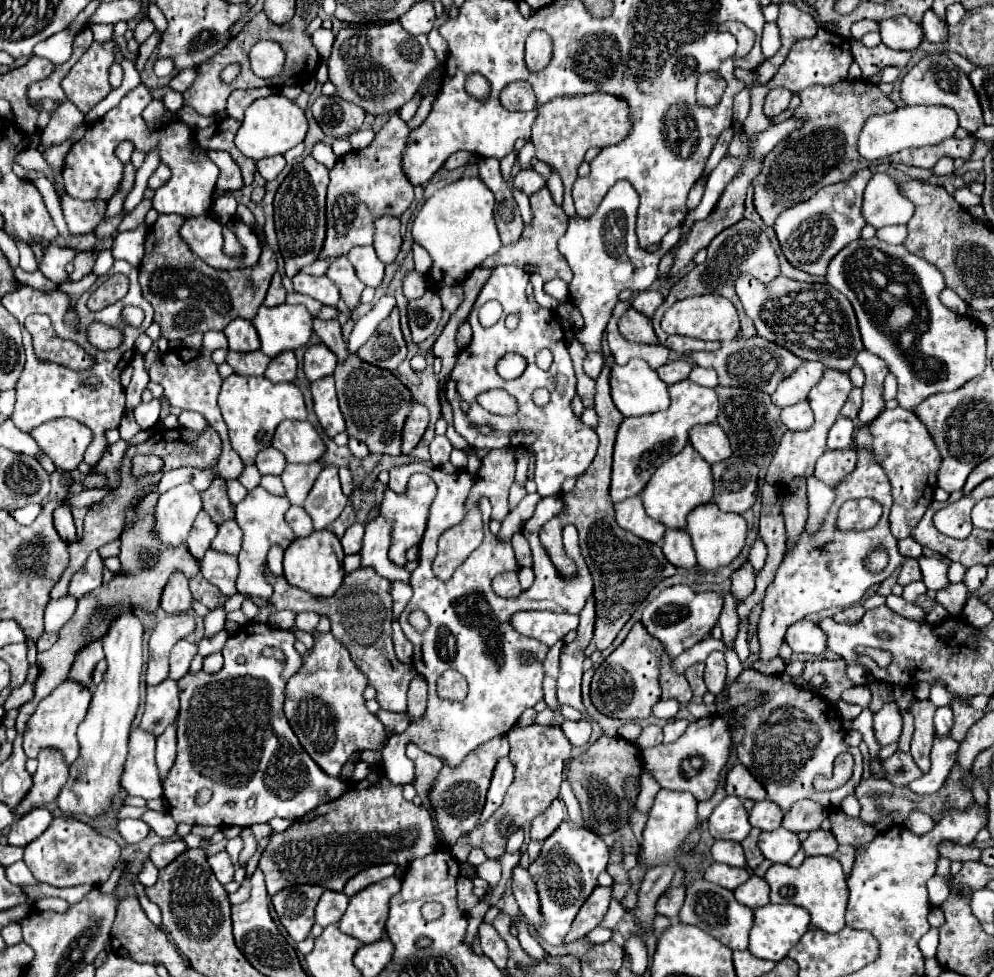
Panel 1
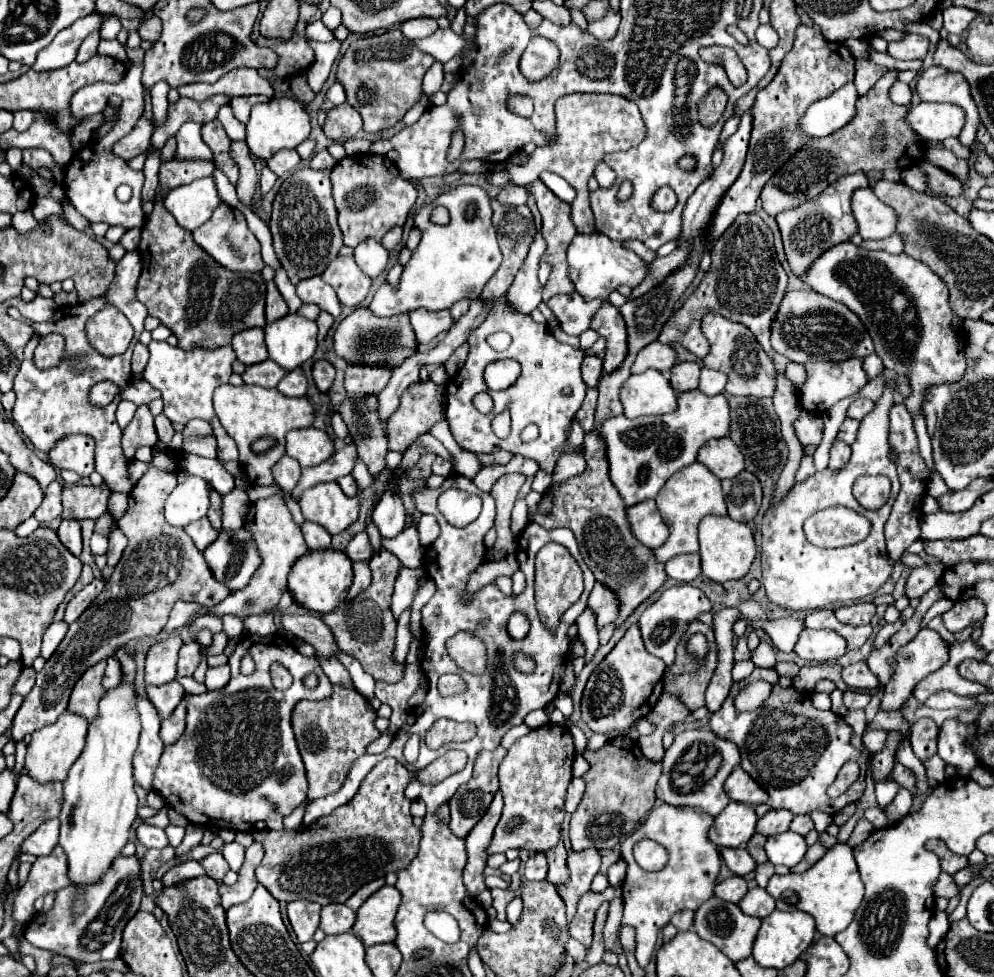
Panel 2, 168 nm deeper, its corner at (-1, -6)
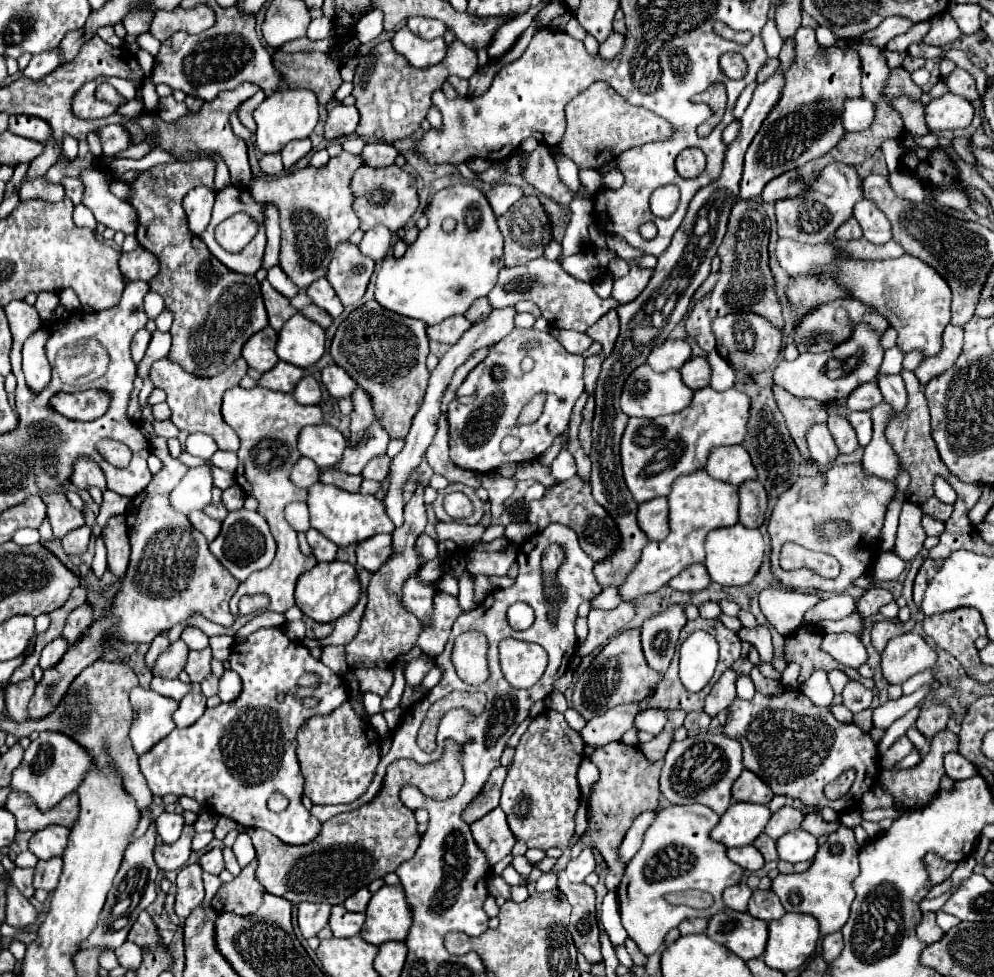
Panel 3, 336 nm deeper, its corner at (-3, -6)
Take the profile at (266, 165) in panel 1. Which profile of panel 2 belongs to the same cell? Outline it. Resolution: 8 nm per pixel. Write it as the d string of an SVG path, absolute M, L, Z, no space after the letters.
M282 149L282 151L278 151L272 159L268 159L268 167L270 167L278 177L282 177L282 175L286 175L288 171L292 171L300 161L302 161L302 159L300 159L300 155L296 153L296 149Z

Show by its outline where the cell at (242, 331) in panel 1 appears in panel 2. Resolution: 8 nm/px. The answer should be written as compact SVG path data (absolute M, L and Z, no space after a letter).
M248 329L238 333L232 339L232 349L244 365L256 365L268 359L266 343L264 343L264 329Z

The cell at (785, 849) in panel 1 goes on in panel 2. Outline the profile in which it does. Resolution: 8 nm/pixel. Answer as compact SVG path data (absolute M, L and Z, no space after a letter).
M794 831L772 835L766 841L768 859L774 865L792 867L792 865L796 865L796 863L802 861L806 849L808 849L808 845L806 845L804 837L798 835L798 833L794 833Z

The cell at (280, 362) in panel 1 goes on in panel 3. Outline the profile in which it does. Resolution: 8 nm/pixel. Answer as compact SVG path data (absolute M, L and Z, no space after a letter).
M304 375L298 383L298 387L292 391L292 395L302 405L318 405L322 391L320 391L318 381L312 375Z

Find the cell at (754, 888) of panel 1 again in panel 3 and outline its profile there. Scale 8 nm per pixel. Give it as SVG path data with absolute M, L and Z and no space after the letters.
M768 889L768 891L754 891L752 893L750 903L748 903L748 913L754 915L756 919L762 919L762 921L774 921L774 919L780 919L786 911L780 905L778 895L774 895L774 891Z

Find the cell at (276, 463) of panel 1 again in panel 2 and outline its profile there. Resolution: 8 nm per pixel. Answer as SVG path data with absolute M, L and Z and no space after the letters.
M284 455L284 457L276 463L276 467L274 467L274 479L276 479L276 483L278 483L286 493L290 493L290 491L296 487L298 479L300 479L300 473L302 473L300 463L298 463L296 459L288 457L288 455Z

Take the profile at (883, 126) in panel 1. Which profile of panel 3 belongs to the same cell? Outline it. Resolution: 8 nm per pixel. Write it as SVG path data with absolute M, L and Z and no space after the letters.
M946 93L938 99L932 99L924 107L924 117L928 129L932 131L954 131L970 125L974 117L974 109L970 101L962 99L960 95Z

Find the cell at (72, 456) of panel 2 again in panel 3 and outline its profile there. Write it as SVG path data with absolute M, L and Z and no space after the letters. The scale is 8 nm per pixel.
M76 459L76 461L74 461L74 467L72 467L70 481L72 481L76 487L80 487L80 489L90 487L90 485L100 487L102 491L106 489L102 469L94 463L94 459Z

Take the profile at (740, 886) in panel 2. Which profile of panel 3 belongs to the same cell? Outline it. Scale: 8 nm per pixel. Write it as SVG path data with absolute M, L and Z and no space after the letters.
M738 883L738 885L732 885L724 891L722 895L722 901L728 909L734 909L734 911L746 911L748 907L748 899L750 899L752 891L746 883Z

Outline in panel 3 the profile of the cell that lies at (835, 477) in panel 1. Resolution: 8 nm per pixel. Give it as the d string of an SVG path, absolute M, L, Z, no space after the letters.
M836 415L828 417L828 429L830 429L830 433L832 433L832 437L834 437L836 447L838 447L840 453L848 455L848 453L852 453L852 451L858 449L856 433L854 433L854 429L850 427L850 423L846 419L836 417Z

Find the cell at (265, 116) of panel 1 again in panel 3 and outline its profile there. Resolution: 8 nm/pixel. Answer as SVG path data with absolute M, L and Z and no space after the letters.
M280 89L272 95L268 95L254 111L254 121L258 125L256 129L256 145L262 153L278 153L286 143L294 141L294 139L306 139L310 137L310 133L314 131L316 123L318 123L318 101L316 95L308 89Z

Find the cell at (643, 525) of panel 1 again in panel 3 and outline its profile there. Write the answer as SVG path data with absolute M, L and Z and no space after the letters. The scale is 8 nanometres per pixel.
M656 497L638 507L638 525L650 541L662 541L668 535L668 499Z

